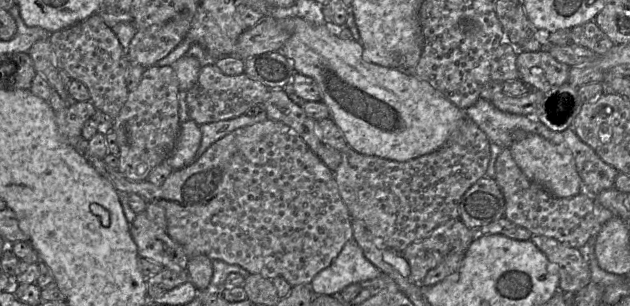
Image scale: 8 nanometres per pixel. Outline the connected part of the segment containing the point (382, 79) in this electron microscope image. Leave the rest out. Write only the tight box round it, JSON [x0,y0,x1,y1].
[280,16,465,162]

